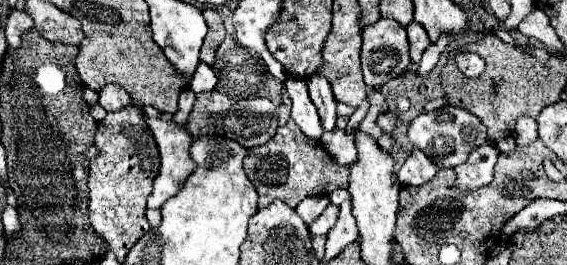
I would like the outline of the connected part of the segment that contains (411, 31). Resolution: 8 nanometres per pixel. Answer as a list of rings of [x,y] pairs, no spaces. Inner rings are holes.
[[[418,22],[408,24],[406,32],[408,32],[408,42],[410,42],[410,58],[412,58],[412,62],[420,62],[422,52],[430,46],[428,34],[426,34],[426,30]]]

